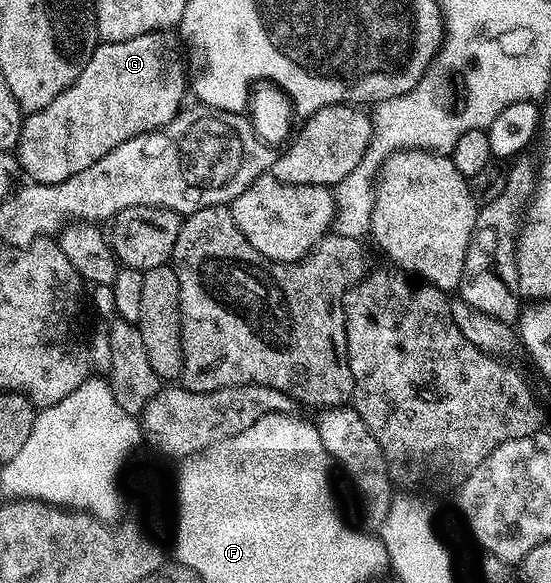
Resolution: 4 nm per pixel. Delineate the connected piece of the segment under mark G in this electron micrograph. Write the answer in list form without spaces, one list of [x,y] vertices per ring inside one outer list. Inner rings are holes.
[[[157,30],[144,36],[132,36],[132,40],[102,42],[92,52],[92,60],[84,64],[84,72],[80,72],[73,84],[60,92],[48,108],[25,115],[16,147],[17,165],[21,173],[23,170],[30,176],[31,183],[60,184],[108,156],[108,152],[124,144],[124,140],[167,126],[183,109],[185,94],[188,94],[188,66],[177,33]]]

